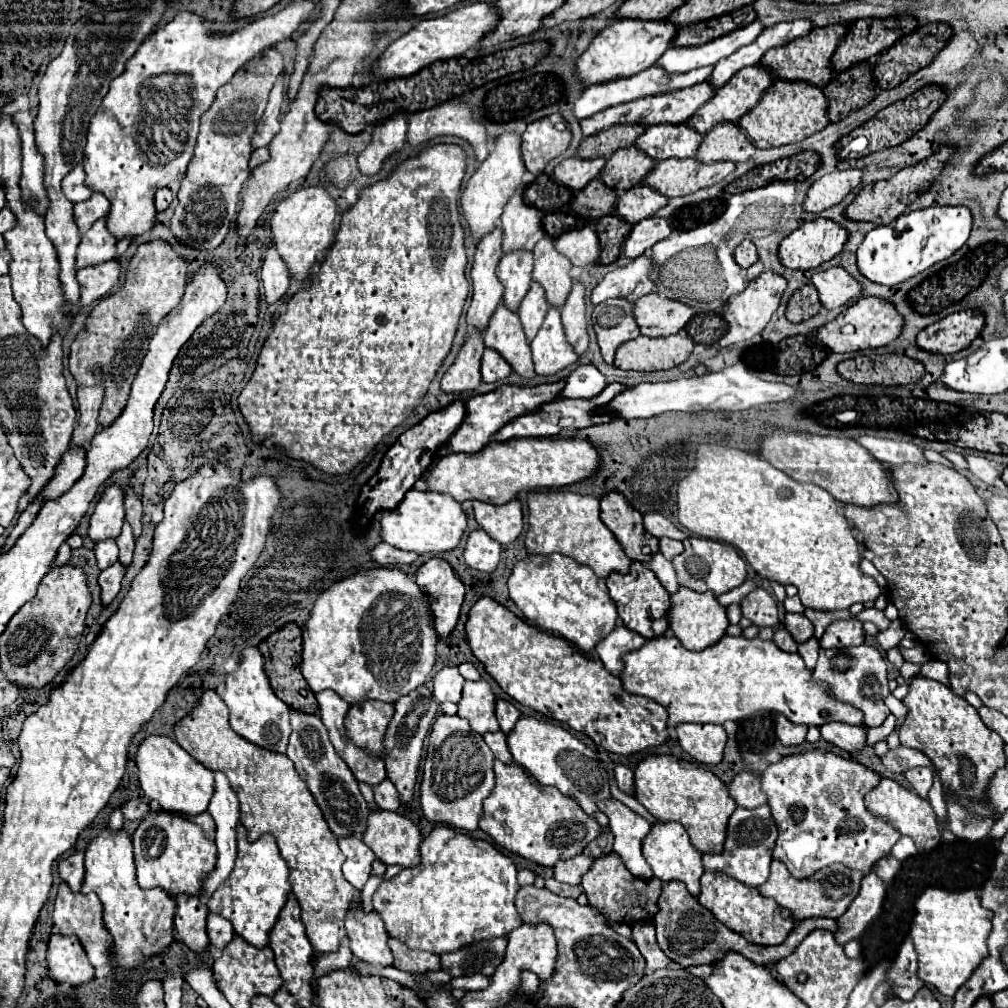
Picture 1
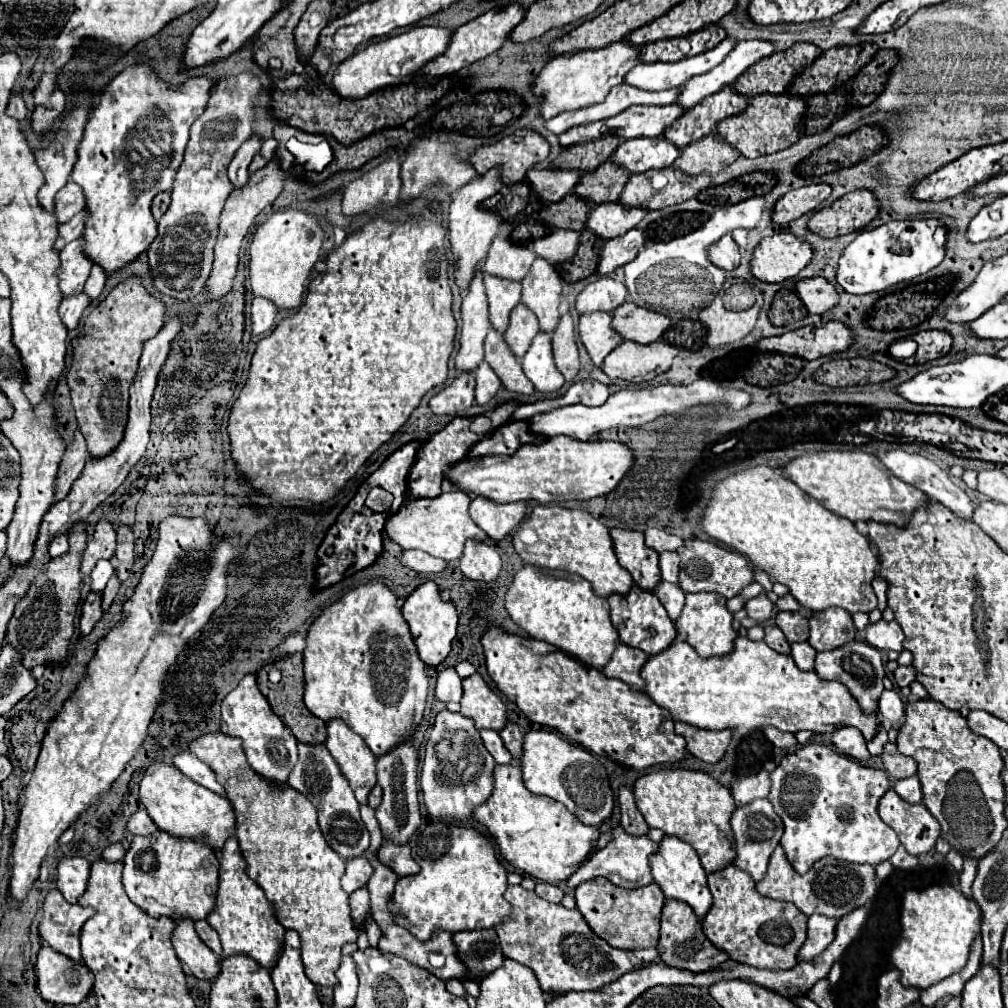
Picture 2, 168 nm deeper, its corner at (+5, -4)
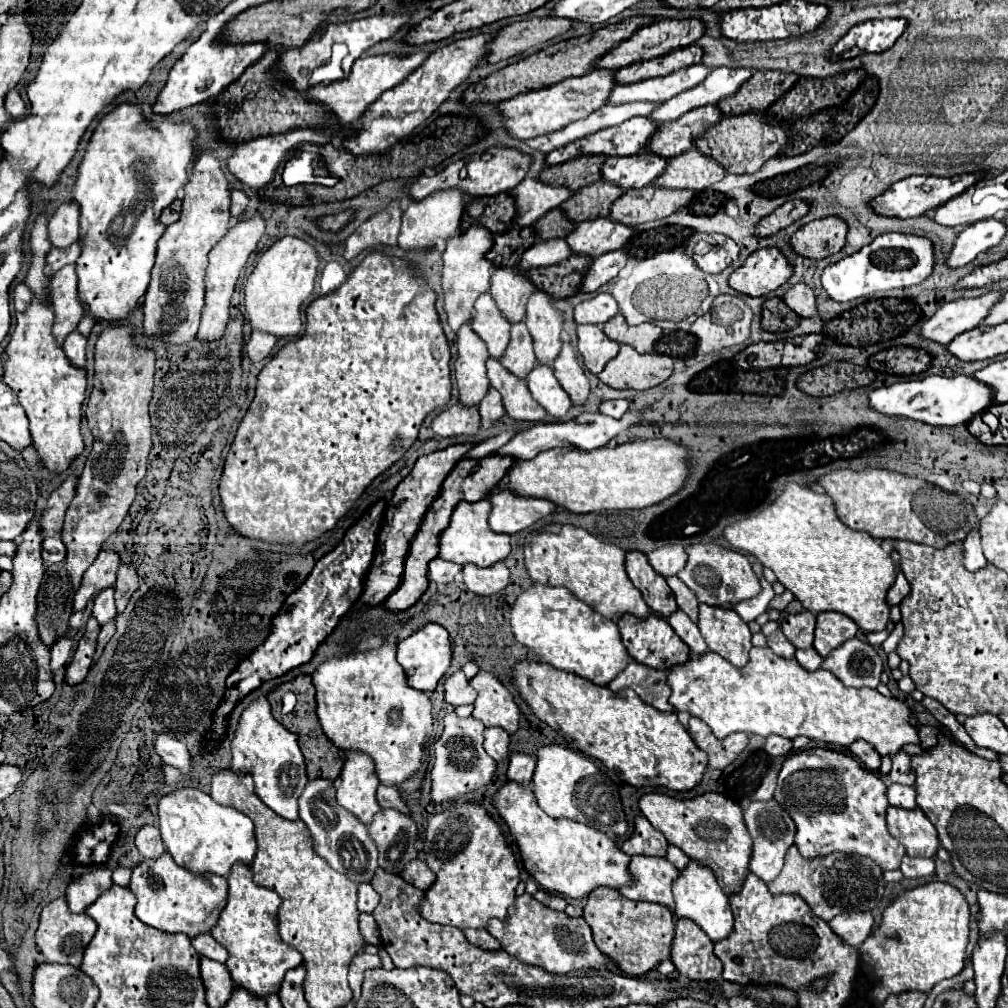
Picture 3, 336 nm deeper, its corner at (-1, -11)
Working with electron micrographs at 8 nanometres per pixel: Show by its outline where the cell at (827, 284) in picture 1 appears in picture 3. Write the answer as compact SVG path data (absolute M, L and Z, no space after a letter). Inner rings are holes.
M794 284L788 288L788 292L784 294L784 302L802 318L810 318L818 314L818 304L816 304L816 296L810 290L808 284Z

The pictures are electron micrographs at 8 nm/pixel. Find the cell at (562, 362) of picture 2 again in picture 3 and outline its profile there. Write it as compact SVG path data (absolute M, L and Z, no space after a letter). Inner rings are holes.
M570 342L562 344L562 350L558 354L558 358L552 364L554 374L560 382L560 386L568 392L572 404L584 404L584 400L588 398L590 386L588 386L588 378L584 374L584 370L578 364L574 346Z

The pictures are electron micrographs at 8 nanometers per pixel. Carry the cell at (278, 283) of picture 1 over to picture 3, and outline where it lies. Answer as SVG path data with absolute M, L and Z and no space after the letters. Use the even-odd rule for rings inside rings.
M252 332L248 342L248 356L252 362L264 360L276 344L276 336L268 336L268 332Z

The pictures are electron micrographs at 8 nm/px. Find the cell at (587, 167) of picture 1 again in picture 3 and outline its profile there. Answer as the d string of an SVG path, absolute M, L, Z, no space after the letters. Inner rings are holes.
M536 178L522 180L512 194L516 196L516 224L518 226L532 226L540 216L550 212L556 206L562 206L570 198L568 188L556 188L550 184L540 184Z

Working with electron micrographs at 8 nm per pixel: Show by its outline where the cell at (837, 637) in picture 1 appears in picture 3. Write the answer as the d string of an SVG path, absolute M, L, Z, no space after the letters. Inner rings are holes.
M820 612L816 616L816 638L814 650L826 658L832 650L836 650L846 640L858 634L858 626L846 614L838 612Z

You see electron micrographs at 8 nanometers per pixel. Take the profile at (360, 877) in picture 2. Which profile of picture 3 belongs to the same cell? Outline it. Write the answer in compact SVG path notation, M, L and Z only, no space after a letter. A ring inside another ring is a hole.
M364 882L358 886L358 910L360 912L372 912L378 906L380 896L376 894L376 890L372 888L370 882Z

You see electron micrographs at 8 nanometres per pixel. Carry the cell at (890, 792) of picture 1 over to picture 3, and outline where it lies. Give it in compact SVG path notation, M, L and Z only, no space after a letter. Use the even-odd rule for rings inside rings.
M888 806L888 830L904 844L910 858L932 858L940 846L938 832L920 808L904 810Z

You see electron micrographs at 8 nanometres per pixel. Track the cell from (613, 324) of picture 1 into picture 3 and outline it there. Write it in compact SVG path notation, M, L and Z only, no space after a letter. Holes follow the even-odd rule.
M582 324L576 328L578 332L578 350L584 358L584 364L590 372L598 374L608 360L612 360L620 346L614 340L604 336L604 330L594 324Z

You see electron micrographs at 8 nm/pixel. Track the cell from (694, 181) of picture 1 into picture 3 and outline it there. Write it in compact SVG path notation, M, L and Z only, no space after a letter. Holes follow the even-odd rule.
M644 186L644 188L634 188L626 190L610 210L610 218L620 222L620 224L630 224L638 226L642 222L666 218L680 208L688 206L692 200L694 192L692 190L676 190L676 188L656 188Z

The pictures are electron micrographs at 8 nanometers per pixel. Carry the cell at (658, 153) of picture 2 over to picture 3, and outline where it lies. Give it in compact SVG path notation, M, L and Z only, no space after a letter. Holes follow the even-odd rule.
M640 152L634 156L610 156L602 164L604 180L618 184L620 188L644 188L664 172L668 160L654 156L652 152Z

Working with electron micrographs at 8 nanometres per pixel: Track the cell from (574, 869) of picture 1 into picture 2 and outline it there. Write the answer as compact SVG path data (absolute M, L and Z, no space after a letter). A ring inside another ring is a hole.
M612 829L614 841L610 845L606 845L604 849L596 851L568 881L566 885L570 889L576 889L580 883L590 881L594 877L606 877L608 881L612 881L618 887L626 887L626 889L638 889L644 885L654 883L652 873L650 873L650 855L654 855L658 851L658 843L650 841L650 837L626 837L622 833L622 829Z

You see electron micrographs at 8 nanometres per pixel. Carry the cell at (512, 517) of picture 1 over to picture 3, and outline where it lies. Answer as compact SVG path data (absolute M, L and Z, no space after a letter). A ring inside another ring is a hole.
M508 490L492 492L488 496L492 504L492 512L488 516L488 524L498 534L516 534L520 530L526 530L536 520L544 518L546 514L554 512L556 506L542 498L520 498L514 496Z

